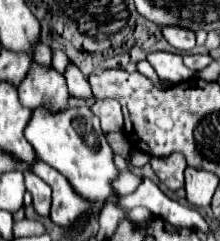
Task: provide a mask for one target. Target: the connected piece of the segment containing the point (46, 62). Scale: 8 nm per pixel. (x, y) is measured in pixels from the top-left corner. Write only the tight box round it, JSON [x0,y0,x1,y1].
[34,44,52,66]

